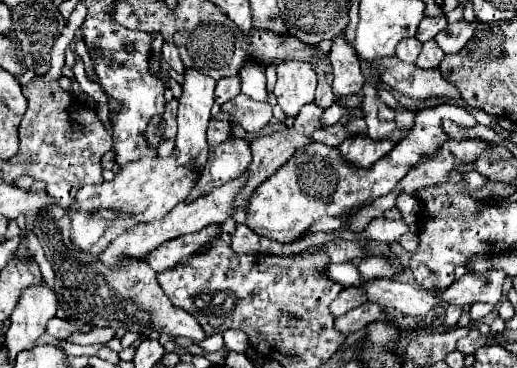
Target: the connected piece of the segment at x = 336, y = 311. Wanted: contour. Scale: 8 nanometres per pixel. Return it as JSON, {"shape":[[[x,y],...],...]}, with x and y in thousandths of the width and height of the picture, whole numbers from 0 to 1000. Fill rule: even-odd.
{"shape":[[[696,774],[696,780],[669,780],[669,785],[662,785],[662,796],[642,818],[638,845],[642,845],[646,861],[658,861],[658,856],[673,851],[677,840],[700,829],[708,813],[712,813],[712,807],[708,807],[708,785],[700,785],[700,774]]]}

